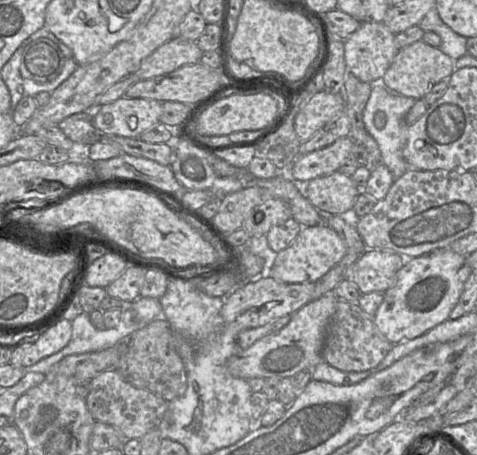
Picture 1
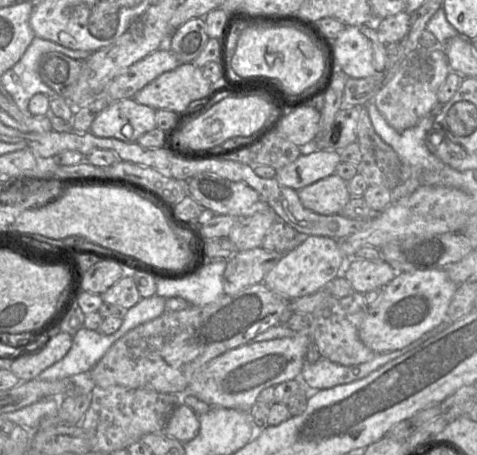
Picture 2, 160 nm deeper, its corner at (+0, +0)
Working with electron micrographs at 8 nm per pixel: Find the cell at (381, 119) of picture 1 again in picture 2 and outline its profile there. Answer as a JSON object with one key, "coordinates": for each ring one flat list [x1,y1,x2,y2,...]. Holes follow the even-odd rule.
{"coordinates":[[373,101,369,102,366,105,366,108,375,132,383,139,384,142,395,150,404,164,409,164,411,166,411,176,404,183,400,184,391,191,392,202,409,196,417,188,419,188,420,175,423,171,433,171,435,173,442,171,444,168,444,163,432,155,425,144,426,134,433,125,433,118,430,118,430,116,425,116,421,118,415,126,402,132,397,132,386,122]]}

